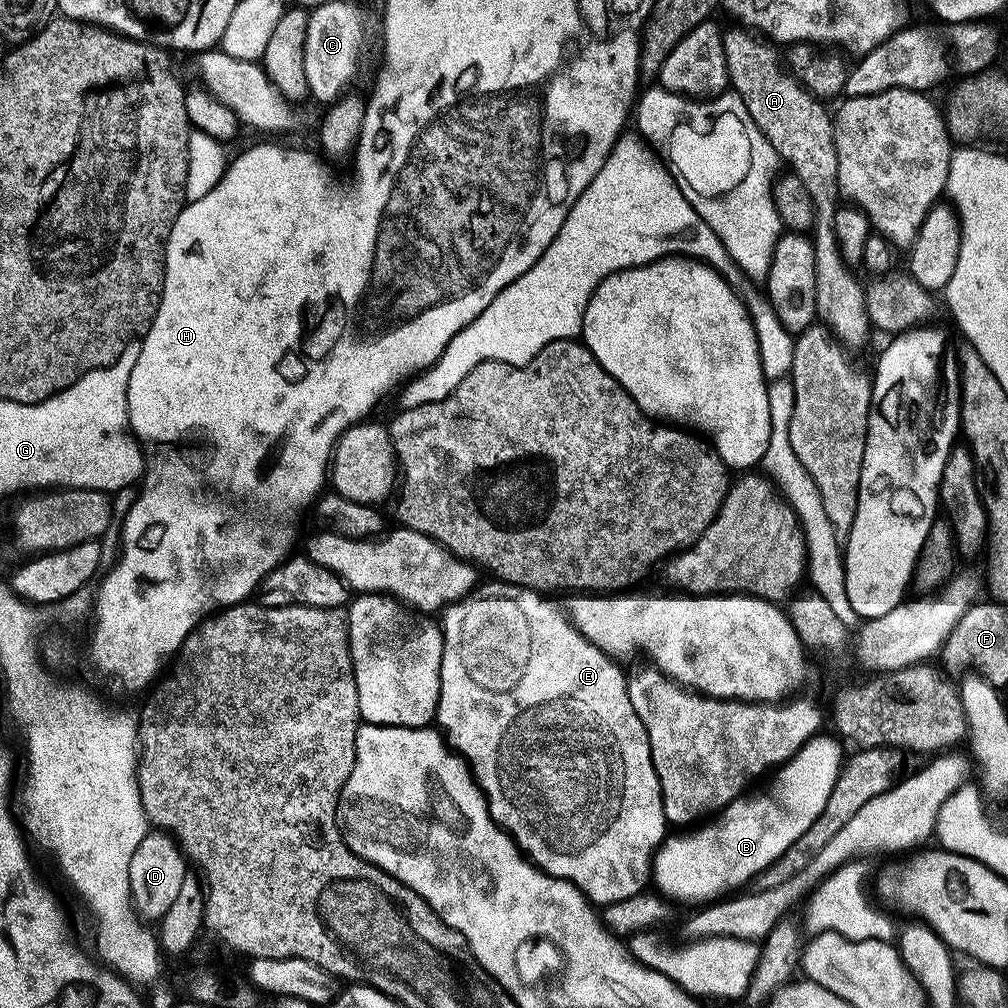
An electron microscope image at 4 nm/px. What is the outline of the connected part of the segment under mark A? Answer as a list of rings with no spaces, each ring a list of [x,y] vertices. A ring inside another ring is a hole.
[[[732,26],[723,33],[726,50],[726,66],[731,91],[737,92],[750,110],[750,118],[766,134],[770,146],[785,165],[789,164],[791,175],[800,179],[810,194],[810,202],[816,207],[816,221],[810,229],[814,246],[814,290],[816,291],[816,314],[825,328],[849,349],[860,348],[868,340],[870,321],[868,307],[864,302],[865,287],[856,281],[853,269],[842,258],[838,238],[834,236],[834,214],[842,197],[838,186],[838,154],[834,146],[833,117],[825,105],[811,92],[803,88],[796,77],[788,71],[785,61],[778,53],[777,45],[765,37],[743,27]]]

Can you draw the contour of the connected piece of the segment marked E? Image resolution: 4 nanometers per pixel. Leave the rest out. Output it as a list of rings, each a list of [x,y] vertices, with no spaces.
[[[503,582],[492,583],[496,584],[479,585],[478,592],[481,592],[481,596],[463,596],[443,609],[444,645],[435,723],[447,747],[466,761],[473,781],[484,794],[492,821],[511,835],[517,848],[541,872],[548,876],[556,876],[560,880],[568,880],[575,888],[580,889],[593,905],[605,906],[622,902],[631,895],[645,891],[652,875],[652,858],[661,842],[666,839],[666,821],[658,774],[652,765],[646,726],[642,726],[642,718],[638,718],[638,714],[634,714],[634,706],[630,706],[626,672],[616,665],[619,663],[613,657],[607,656],[598,646],[594,646],[572,625],[561,605],[559,608],[558,605],[551,604],[548,601],[551,599],[530,588],[518,588],[515,584]]]

